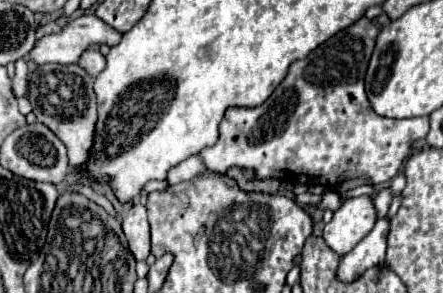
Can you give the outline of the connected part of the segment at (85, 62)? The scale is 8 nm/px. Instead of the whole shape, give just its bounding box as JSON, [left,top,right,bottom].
[79,50,105,76]

